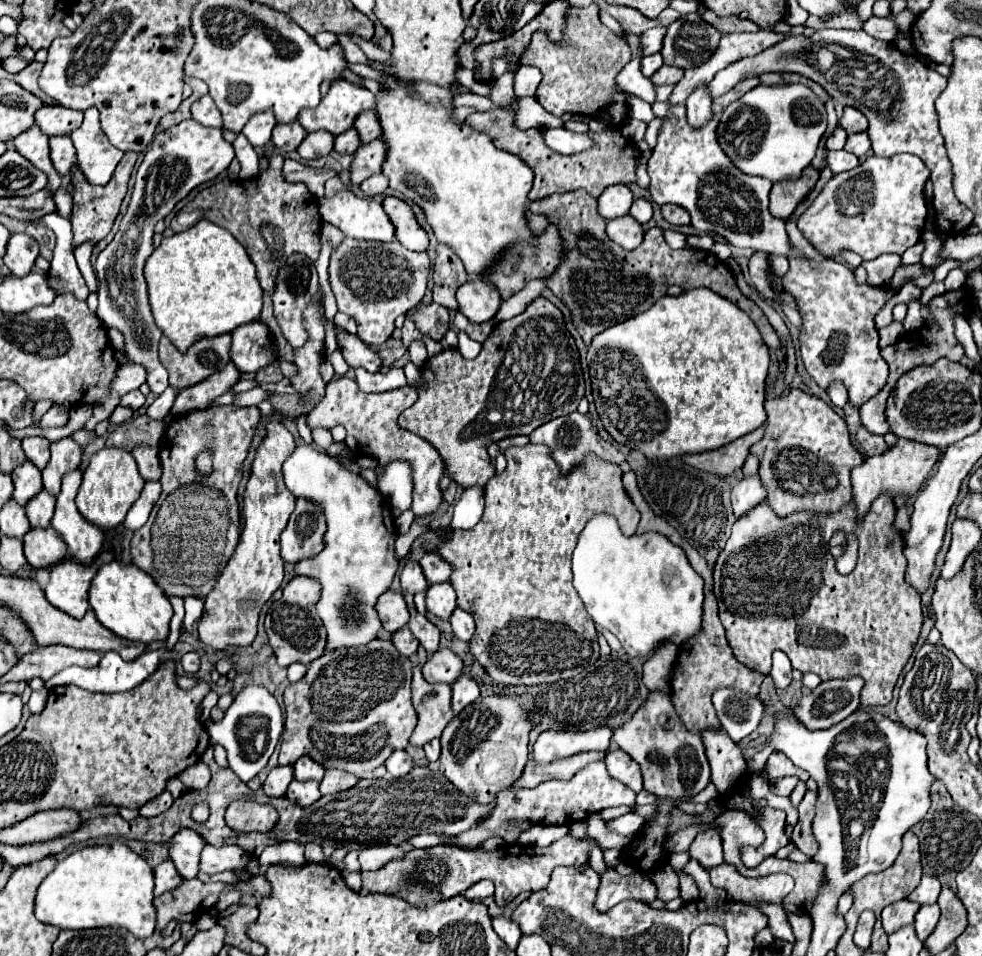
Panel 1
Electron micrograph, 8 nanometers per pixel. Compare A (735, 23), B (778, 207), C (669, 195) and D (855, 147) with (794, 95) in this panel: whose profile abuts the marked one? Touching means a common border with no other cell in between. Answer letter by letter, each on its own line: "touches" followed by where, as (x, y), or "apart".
A: apart
B: touches (794, 179)
C: touches (732, 161)
D: apart

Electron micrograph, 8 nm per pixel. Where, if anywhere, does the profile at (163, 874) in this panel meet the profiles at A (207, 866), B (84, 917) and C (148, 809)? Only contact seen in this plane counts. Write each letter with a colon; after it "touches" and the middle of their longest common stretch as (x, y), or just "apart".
A: apart
B: touches (153, 882)
C: apart

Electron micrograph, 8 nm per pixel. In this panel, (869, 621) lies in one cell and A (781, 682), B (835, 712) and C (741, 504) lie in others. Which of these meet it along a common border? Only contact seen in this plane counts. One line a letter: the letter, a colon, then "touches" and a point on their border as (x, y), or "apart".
A: touches (785, 653)
B: touches (847, 678)
C: touches (751, 508)

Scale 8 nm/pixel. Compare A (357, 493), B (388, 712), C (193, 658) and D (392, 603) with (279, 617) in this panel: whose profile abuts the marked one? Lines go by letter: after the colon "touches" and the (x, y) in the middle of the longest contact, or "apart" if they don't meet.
A: touches (315, 606)
B: touches (317, 658)
C: apart
D: apart

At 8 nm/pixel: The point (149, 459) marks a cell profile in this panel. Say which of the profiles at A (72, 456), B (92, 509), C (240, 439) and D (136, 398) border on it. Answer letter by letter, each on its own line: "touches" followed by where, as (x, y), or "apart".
A: apart
B: touches (137, 467)
C: touches (161, 463)
D: apart

